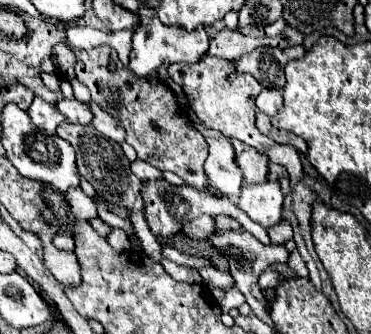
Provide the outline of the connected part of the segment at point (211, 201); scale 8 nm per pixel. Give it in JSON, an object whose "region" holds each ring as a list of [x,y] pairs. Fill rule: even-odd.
{"region":[[[149,180],[149,182],[143,182],[143,200],[145,200],[145,220],[151,228],[151,232],[155,236],[163,236],[163,238],[169,238],[177,232],[181,232],[181,226],[201,214],[207,214],[207,216],[217,216],[217,214],[227,214],[237,220],[245,230],[251,232],[261,243],[268,245],[268,234],[262,226],[253,222],[247,214],[242,210],[239,210],[229,198],[217,198],[217,196],[211,196],[211,194],[203,194],[203,192],[197,192],[195,188],[191,186],[171,186],[169,182],[165,180]]]}

